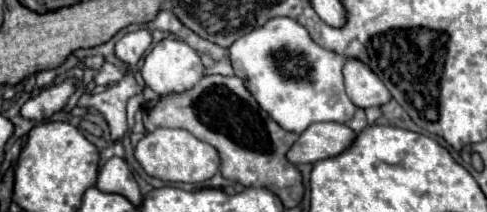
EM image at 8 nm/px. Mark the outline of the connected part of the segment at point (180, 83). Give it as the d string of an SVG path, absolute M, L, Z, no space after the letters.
M165 38L147 54L145 64L141 68L141 76L155 94L169 96L191 90L205 76L205 68L201 64L199 54L193 48L189 48L185 42L179 42L175 38Z

